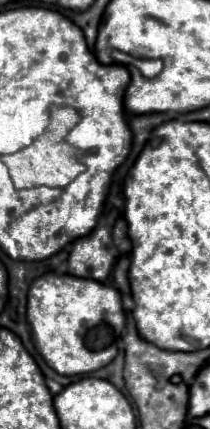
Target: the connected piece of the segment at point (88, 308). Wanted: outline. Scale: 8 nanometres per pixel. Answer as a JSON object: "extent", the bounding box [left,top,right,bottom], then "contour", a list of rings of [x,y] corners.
{"extent":[28,273,126,375],"contour":[[[46,273],[38,277],[28,291],[28,323],[32,327],[32,339],[44,361],[60,375],[82,375],[106,367],[118,353],[116,339],[124,329],[126,317],[120,303],[120,293],[114,287],[98,283],[94,279],[78,279],[72,275]]]}

